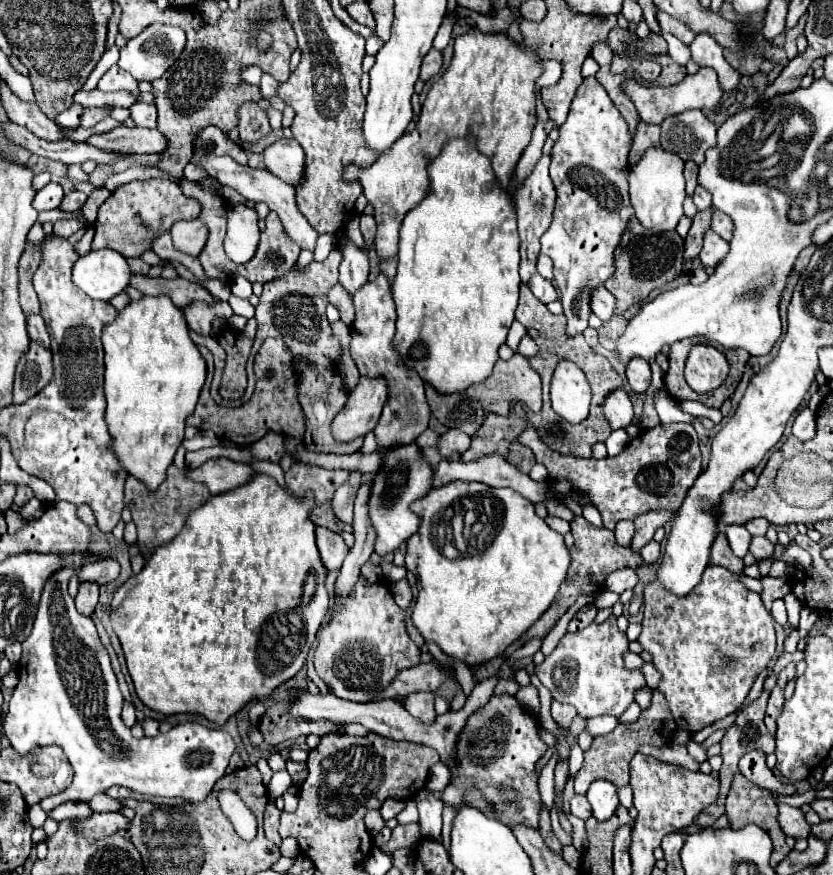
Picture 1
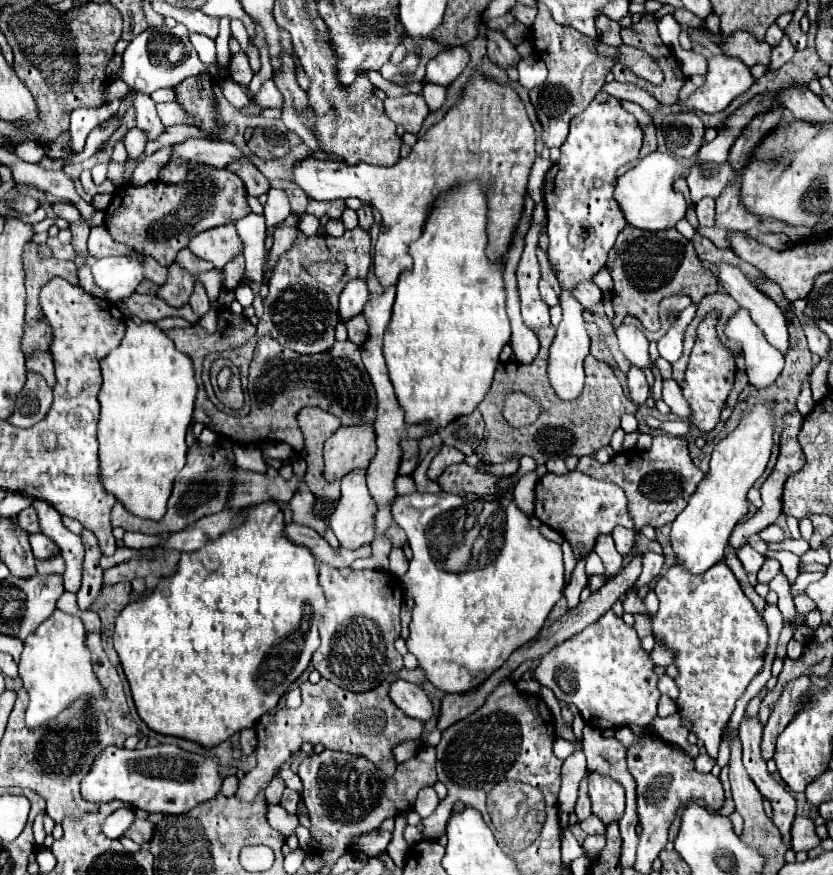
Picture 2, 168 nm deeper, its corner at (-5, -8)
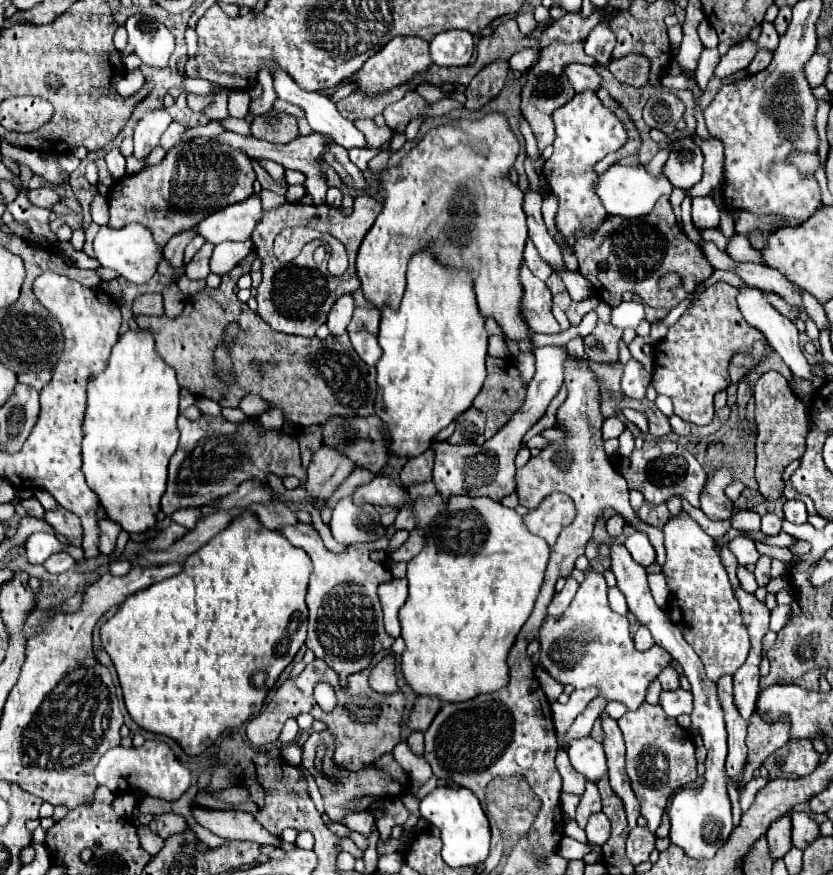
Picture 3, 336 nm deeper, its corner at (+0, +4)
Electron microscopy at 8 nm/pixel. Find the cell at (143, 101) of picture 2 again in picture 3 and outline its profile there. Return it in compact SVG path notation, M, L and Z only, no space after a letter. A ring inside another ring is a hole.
M164 107L150 109L134 127L134 155L146 157L158 145L162 133L172 123L170 113Z

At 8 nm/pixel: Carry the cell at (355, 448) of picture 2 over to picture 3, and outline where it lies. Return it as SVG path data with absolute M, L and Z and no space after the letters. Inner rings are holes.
M322 443L320 449L312 455L308 467L308 479L304 487L310 491L310 497L322 499L330 497L334 489L354 471L354 461L348 459L338 449Z

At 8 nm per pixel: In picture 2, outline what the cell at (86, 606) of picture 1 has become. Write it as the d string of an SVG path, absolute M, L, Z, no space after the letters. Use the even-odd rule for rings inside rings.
M83 529L81 541L85 547L85 559L83 559L83 579L81 579L81 589L77 591L77 601L81 609L89 609L89 605L99 595L101 585L103 585L103 569L99 567L101 551L91 531Z

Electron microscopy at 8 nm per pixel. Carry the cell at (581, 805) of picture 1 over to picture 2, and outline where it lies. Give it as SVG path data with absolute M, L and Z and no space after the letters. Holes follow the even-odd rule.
M589 817L589 819L585 819L585 821L581 821L579 823L579 827L587 833L587 835L605 835L605 825L603 825L603 821L599 819L599 817Z

